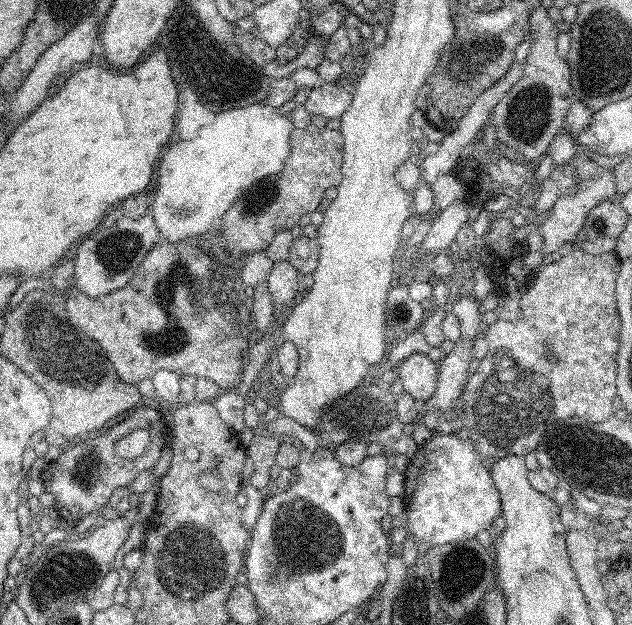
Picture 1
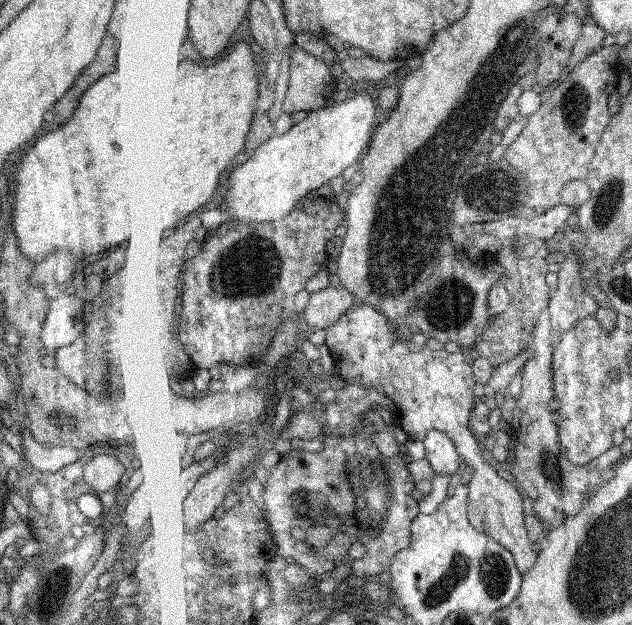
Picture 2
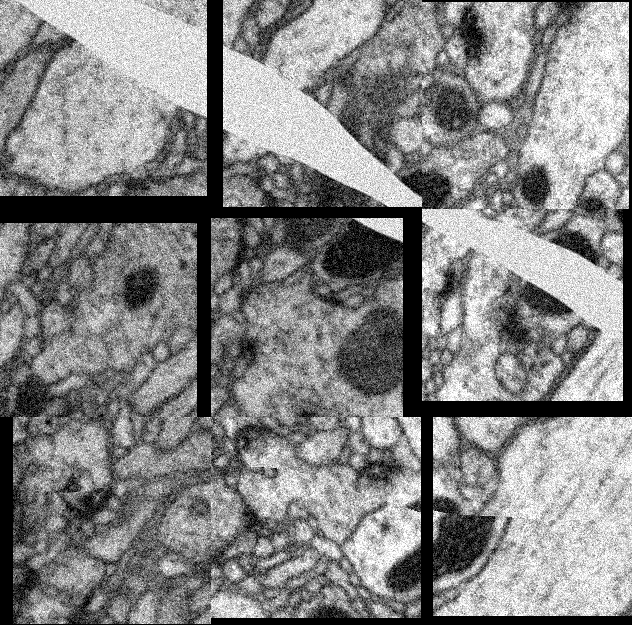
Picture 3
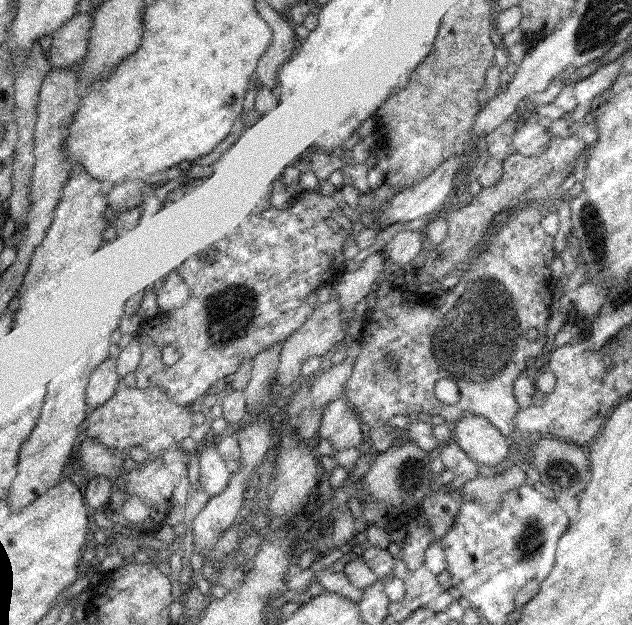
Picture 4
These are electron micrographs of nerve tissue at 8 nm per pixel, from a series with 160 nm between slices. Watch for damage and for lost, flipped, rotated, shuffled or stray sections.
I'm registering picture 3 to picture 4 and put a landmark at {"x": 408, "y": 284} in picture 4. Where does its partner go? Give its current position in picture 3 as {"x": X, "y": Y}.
{"x": 299, "y": 287}

